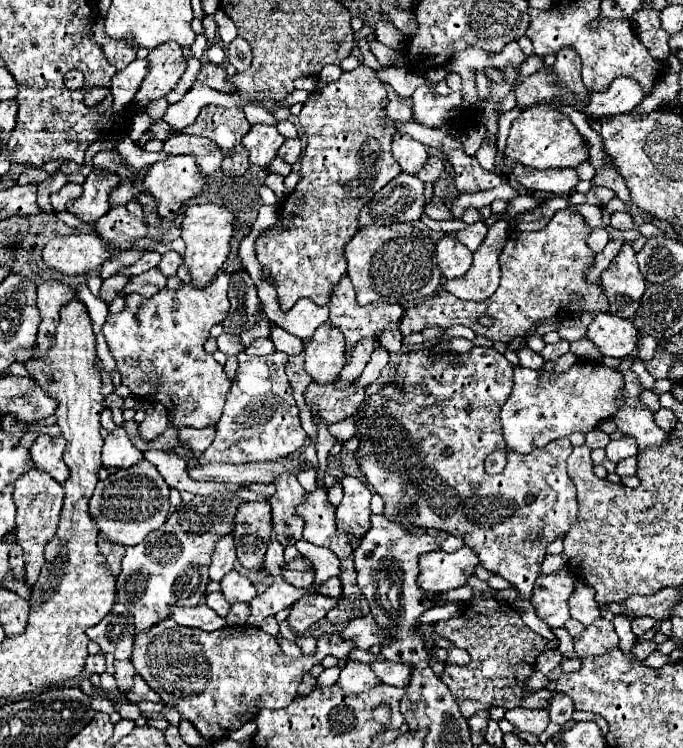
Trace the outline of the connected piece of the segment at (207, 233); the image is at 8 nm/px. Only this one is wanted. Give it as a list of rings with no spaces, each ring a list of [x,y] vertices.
[[[191,204],[187,206],[181,222],[181,238],[187,244],[185,252],[185,264],[189,266],[189,274],[193,276],[193,284],[203,288],[207,286],[215,276],[217,270],[223,266],[229,248],[231,248],[231,238],[235,230],[235,214],[229,212],[223,206],[217,204]]]

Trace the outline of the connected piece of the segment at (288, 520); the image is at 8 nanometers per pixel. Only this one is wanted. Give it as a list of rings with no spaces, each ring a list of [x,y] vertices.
[[[283,476],[275,480],[275,498],[271,500],[273,506],[273,526],[277,532],[277,540],[283,548],[301,540],[303,534],[303,520],[295,516],[295,504],[303,500],[303,486],[293,476]]]

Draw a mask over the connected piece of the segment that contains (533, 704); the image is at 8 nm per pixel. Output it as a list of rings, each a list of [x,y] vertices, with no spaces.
[[[537,690],[533,696],[527,698],[527,702],[523,702],[523,708],[547,708],[551,702],[551,692],[549,690]]]

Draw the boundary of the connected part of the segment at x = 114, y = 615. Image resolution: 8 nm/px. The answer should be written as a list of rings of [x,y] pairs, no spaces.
[[[115,604],[111,614],[107,614],[99,624],[85,630],[85,634],[101,646],[105,654],[113,654],[115,660],[129,660],[135,640],[133,616],[123,604]]]

